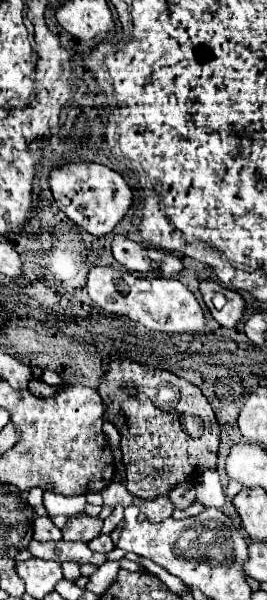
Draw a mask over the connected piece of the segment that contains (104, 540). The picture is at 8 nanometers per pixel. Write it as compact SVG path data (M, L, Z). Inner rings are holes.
M98 535L98 537L94 537L92 541L88 541L88 547L92 551L96 551L96 553L108 553L108 551L114 549L110 535Z

